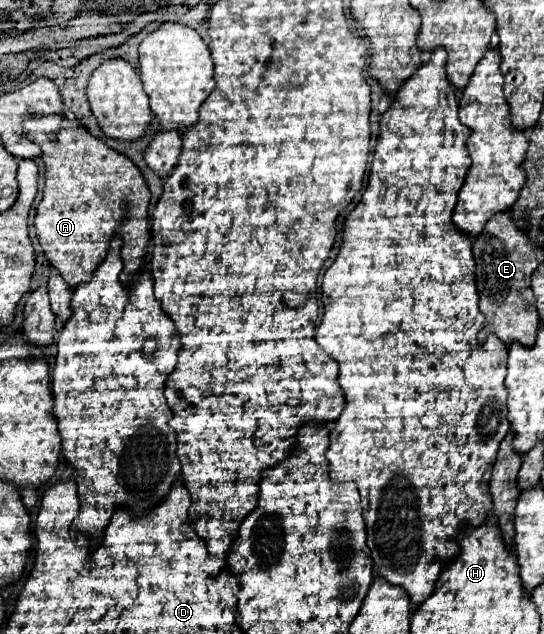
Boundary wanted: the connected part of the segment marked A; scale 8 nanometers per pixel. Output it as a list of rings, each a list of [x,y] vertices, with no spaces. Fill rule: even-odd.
[[[26,118],[24,132],[28,140],[38,144],[44,152],[42,162],[46,186],[36,208],[34,228],[50,266],[54,266],[66,280],[70,290],[74,290],[78,284],[88,282],[98,264],[104,262],[112,236],[122,236],[124,246],[128,246],[128,252],[124,252],[122,284],[130,284],[130,280],[134,280],[134,276],[146,264],[150,242],[150,190],[142,178],[142,172],[124,154],[110,150],[86,128],[80,128],[80,122],[74,118]],[[126,218],[130,222],[122,224]]]

